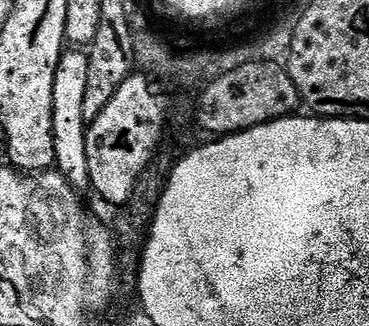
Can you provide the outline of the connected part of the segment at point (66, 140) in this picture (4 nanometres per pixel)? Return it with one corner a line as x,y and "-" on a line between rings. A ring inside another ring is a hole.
65,50
60,55
58,70
54,74
54,110
52,133
54,134
55,171
75,190
91,189
90,165
86,163
86,122
82,118
82,102
86,99
86,81
90,78
90,62
87,51

